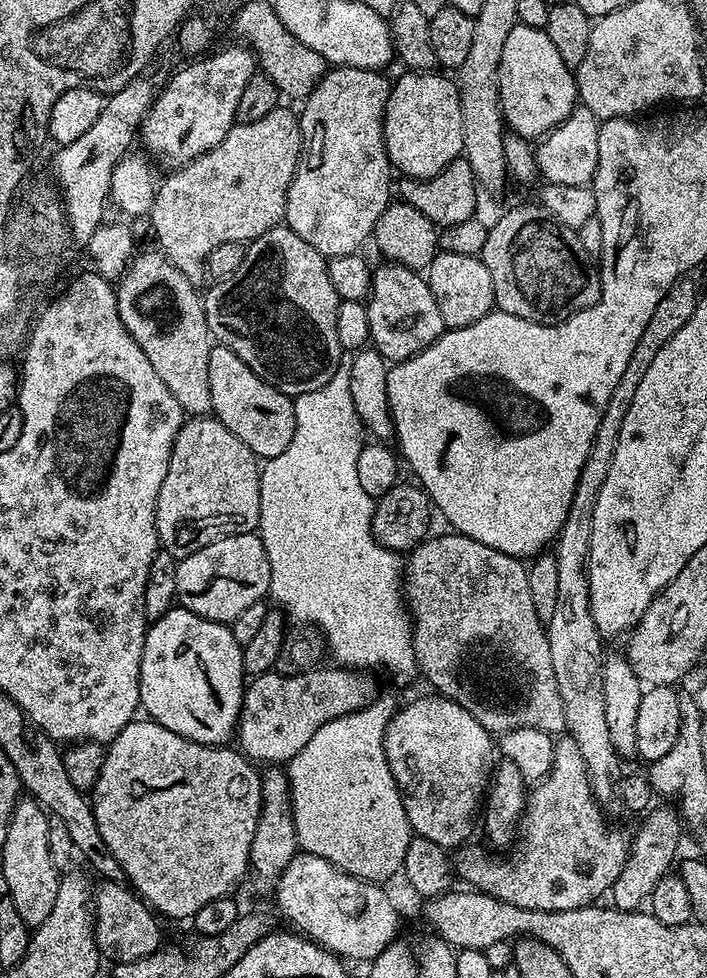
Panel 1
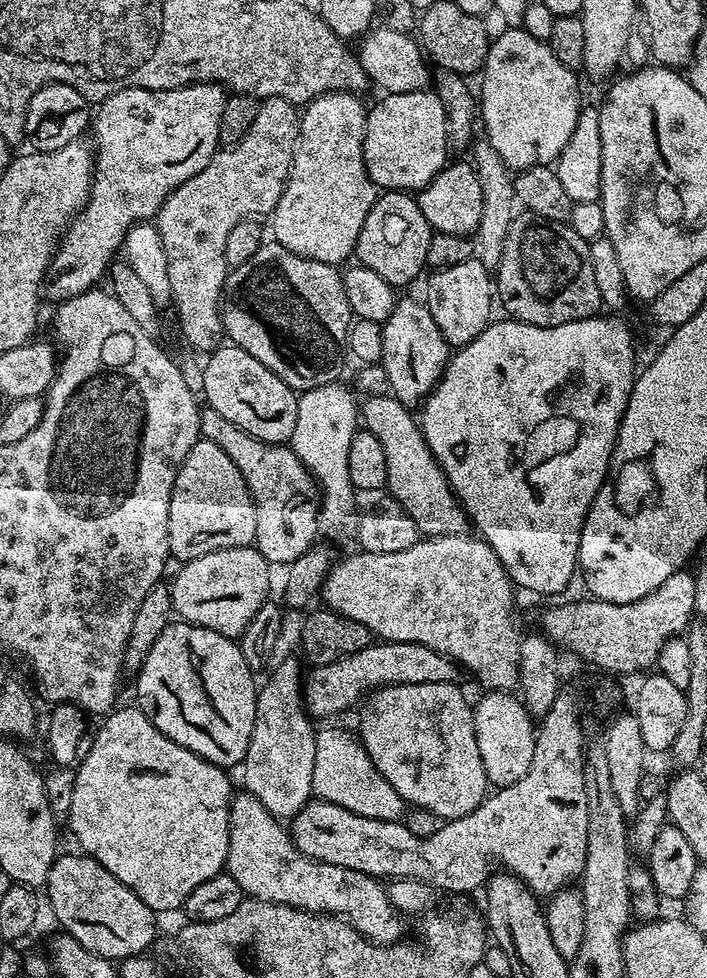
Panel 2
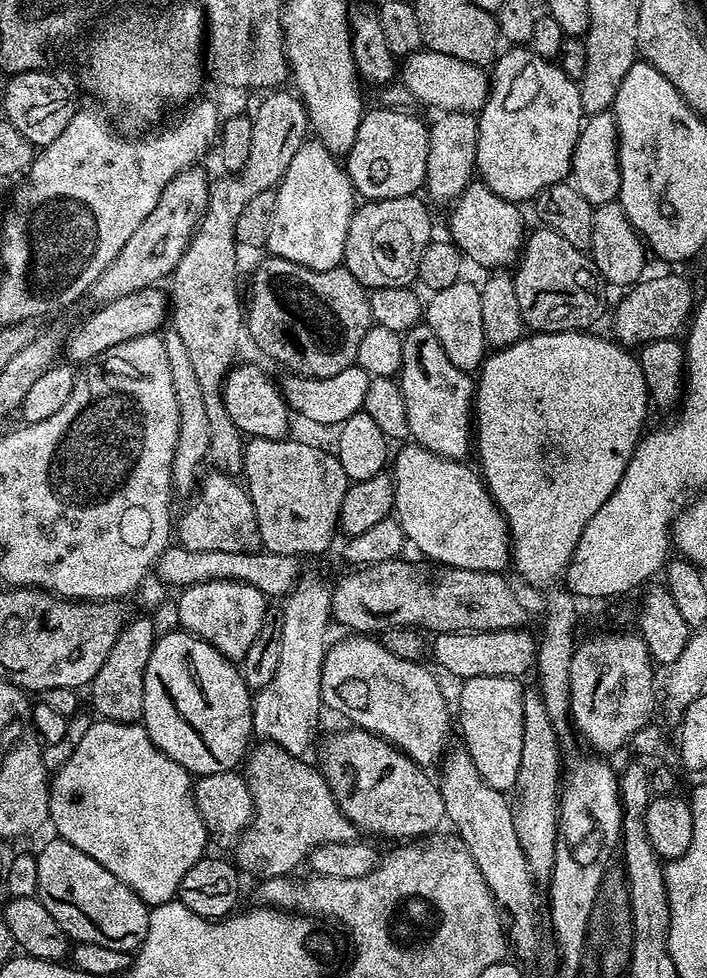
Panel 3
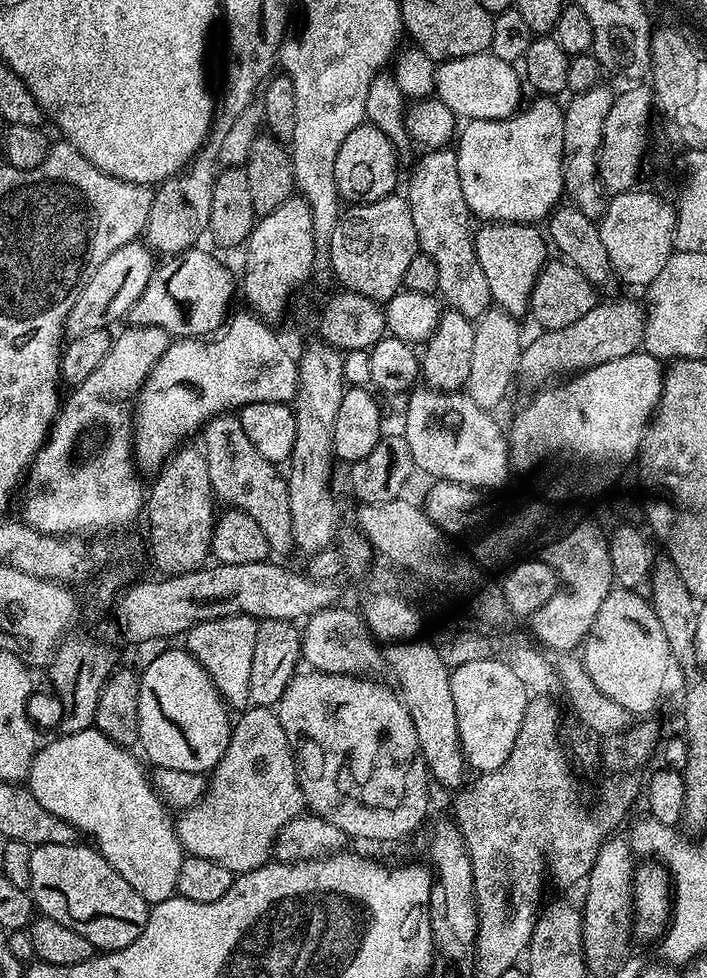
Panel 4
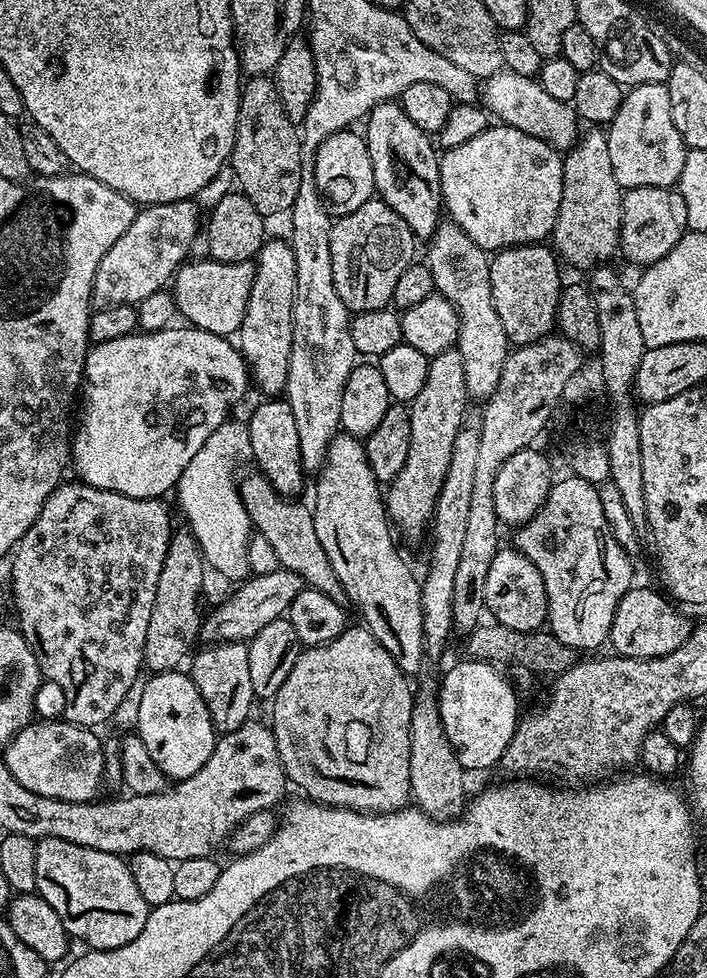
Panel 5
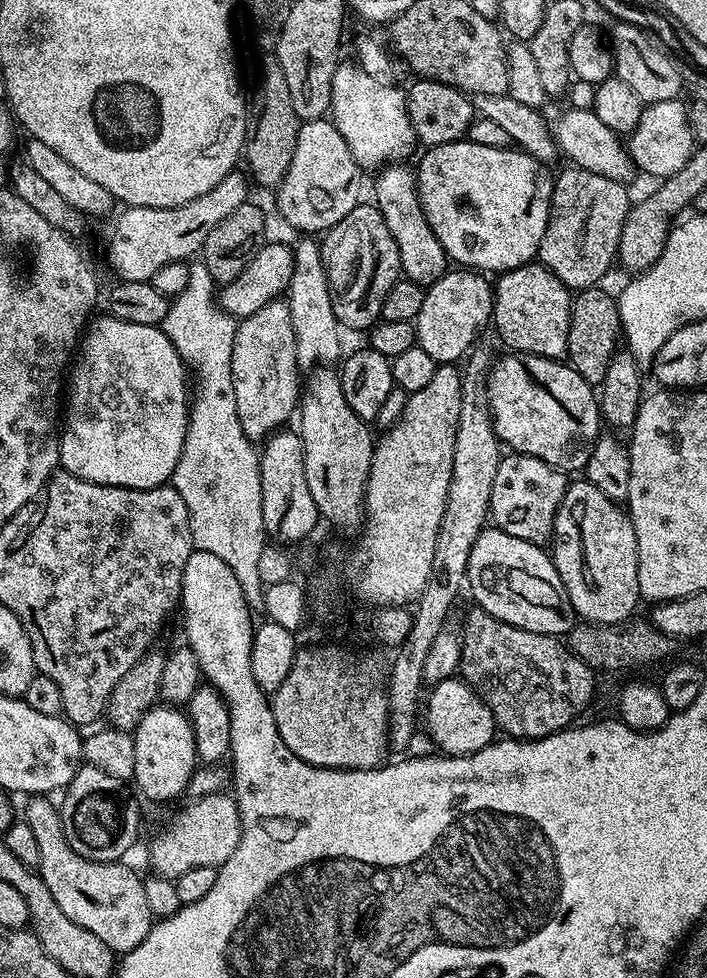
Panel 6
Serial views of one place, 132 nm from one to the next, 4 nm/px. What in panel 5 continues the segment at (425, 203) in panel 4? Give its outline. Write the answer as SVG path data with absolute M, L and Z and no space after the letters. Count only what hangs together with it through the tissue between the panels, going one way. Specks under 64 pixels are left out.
M441 222L434 234L426 242L428 257L426 263L430 274L434 274L436 292L445 296L456 308L458 314L458 334L455 349L462 354L462 370L466 370L466 390L473 401L483 402L490 394L494 394L494 386L498 386L498 377L502 374L502 366L510 351L510 341L506 330L502 327L502 318L498 318L498 310L494 310L494 294L490 294L490 256L483 248L479 248L458 225Z

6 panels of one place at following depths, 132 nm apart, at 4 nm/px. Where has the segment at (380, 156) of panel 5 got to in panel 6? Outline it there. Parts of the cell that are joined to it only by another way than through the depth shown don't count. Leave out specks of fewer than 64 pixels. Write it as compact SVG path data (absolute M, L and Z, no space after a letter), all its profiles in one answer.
M400 162L389 163L375 173L377 176L374 203L386 222L386 230L390 230L390 238L394 238L394 246L398 246L403 279L427 286L438 282L438 278L442 278L445 272L449 271L450 261L434 230L430 230L424 211L420 208L413 169L403 166Z

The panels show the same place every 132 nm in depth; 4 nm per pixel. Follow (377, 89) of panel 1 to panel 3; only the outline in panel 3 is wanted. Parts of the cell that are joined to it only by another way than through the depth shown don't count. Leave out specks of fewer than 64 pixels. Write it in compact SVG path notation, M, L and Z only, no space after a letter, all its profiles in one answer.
M306 142L298 154L290 158L290 166L286 166L286 174L275 189L274 222L270 222L270 238L266 245L271 255L286 258L286 262L294 262L310 270L330 270L343 265L346 230L350 230L350 218L357 207L358 197L345 165L336 160L339 159L333 152L319 142Z

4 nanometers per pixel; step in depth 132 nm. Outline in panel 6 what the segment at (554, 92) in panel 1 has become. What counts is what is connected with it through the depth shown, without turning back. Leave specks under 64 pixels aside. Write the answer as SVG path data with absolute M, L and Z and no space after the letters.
M467 138L455 140L449 144L433 144L425 152L428 153L421 158L420 165L415 165L414 168L416 197L420 200L420 208L424 211L424 217L430 226L430 230L434 230L438 242L444 247L444 252L453 265L459 266L464 270L475 270L481 274L499 274L514 270L523 264L531 264L537 259L540 243L546 234L548 215L552 209L552 186L554 180L551 175L548 177L549 169L545 165L537 162L529 152L521 152L515 147L495 148L494 146L478 146Z

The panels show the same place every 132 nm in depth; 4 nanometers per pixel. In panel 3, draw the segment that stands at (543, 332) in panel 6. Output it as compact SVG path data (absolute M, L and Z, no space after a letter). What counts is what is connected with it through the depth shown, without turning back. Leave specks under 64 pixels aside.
M473 182L462 190L462 194L451 205L448 216L448 232L453 244L480 268L504 270L515 265L520 259L526 243L524 216L513 201L494 194L482 182Z

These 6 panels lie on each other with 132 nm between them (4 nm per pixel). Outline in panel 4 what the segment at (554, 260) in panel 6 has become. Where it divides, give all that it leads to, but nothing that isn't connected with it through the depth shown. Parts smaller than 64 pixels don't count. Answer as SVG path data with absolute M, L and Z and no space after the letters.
M601 82L590 90L575 93L571 97L572 101L564 108L564 191L575 207L589 214L595 213L595 208L597 211L602 204L600 143L602 130L606 126L606 114L610 114L610 106L614 106L617 98L617 93L611 92L606 84Z

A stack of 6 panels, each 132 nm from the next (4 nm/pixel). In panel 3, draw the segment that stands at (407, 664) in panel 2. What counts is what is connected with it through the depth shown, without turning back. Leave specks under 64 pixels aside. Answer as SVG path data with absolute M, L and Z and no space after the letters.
M513 630L511 632L442 632L431 641L430 656L433 656L446 671L452 676L457 676L457 681L463 682L470 678L479 676L489 676L498 678L499 676L523 677L523 672L533 667L536 650L538 647L534 636L528 630Z

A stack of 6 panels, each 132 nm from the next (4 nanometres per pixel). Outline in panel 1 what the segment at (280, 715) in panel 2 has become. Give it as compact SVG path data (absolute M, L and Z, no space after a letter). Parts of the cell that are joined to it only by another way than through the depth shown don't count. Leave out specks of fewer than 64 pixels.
M280 766L265 767L260 777L260 785L262 786L262 810L250 850L250 872L253 877L256 875L257 890L272 894L275 893L276 883L280 881L280 875L286 870L286 866L290 866L292 859L298 855L298 845L287 771Z

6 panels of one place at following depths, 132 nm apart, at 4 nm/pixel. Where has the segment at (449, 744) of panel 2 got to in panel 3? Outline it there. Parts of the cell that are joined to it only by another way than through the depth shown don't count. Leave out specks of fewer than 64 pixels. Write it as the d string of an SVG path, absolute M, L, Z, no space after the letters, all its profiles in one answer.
M348 634L345 635L345 640L340 640L329 647L324 661L322 662L322 690L320 698L325 709L333 708L340 716L345 716L348 719L349 725L360 728L363 732L369 732L372 736L380 736L383 740L388 740L396 748L401 748L407 752L408 757L412 761L421 766L439 765L442 757L445 755L446 747L444 748L444 735L448 732L448 727L453 727L454 716L448 713L448 700L444 697L444 692L440 689L440 684L436 681L436 676L428 668L423 668L425 665L418 660L407 660L406 658L398 658L398 654L390 654L390 650L386 650L386 646L380 644L379 639L373 638L368 634Z

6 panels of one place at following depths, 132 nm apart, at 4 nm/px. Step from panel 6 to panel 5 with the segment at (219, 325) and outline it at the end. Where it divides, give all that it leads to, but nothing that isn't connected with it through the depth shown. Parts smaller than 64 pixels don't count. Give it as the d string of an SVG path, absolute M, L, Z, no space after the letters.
M229 418L222 426L218 426L218 430L214 430L214 434L210 434L210 438L206 438L206 442L202 442L198 454L194 454L194 458L190 458L190 466L186 466L186 470L182 470L182 478L176 483L174 489L174 496L180 499L180 508L184 511L185 518L188 519L187 531L191 532L192 537L198 542L205 565L211 571L213 568L218 575L232 580L231 582L243 582L250 575L246 562L246 550L248 549L248 539L253 536L254 529L246 514L246 506L242 506L236 467L244 459L247 461L251 454L247 423L243 419Z

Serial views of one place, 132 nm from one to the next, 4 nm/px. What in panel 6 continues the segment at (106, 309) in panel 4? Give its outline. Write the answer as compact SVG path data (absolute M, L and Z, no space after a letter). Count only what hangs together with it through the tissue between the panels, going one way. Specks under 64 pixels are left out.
M233 170L206 194L198 194L190 202L177 208L151 208L150 206L128 206L112 224L112 237L108 240L108 264L117 272L120 280L142 282L151 280L155 271L170 262L191 261L210 238L210 230L222 222L238 206L249 203L248 184L250 180L243 171Z

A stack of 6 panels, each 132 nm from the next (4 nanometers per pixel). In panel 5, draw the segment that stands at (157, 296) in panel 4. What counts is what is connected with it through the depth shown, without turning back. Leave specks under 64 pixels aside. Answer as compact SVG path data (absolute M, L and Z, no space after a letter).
M211 258L204 260L189 259L177 268L174 279L170 284L170 291L176 299L176 310L181 317L185 316L187 323L194 328L201 328L210 334L231 337L239 333L242 318L246 314L246 302L250 302L250 286L254 286L256 265L252 260L246 262L218 262Z

